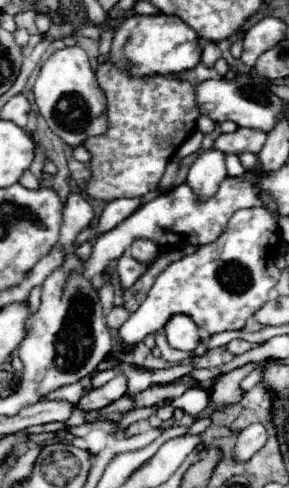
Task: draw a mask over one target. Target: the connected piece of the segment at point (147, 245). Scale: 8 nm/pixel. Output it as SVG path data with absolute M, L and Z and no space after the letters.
M139 241L129 247L129 255L143 265L151 265L157 259L157 253L159 253L159 247L155 247L155 243L151 241Z

